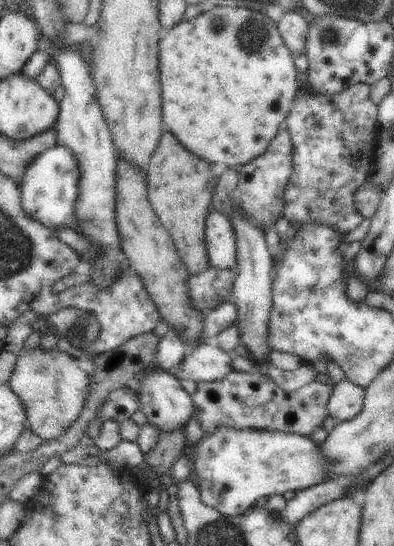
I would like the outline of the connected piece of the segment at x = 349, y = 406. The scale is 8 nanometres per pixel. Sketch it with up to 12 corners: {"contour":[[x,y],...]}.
{"contour":[[345,378],[330,395],[329,414],[341,423],[364,406],[366,389]]}

